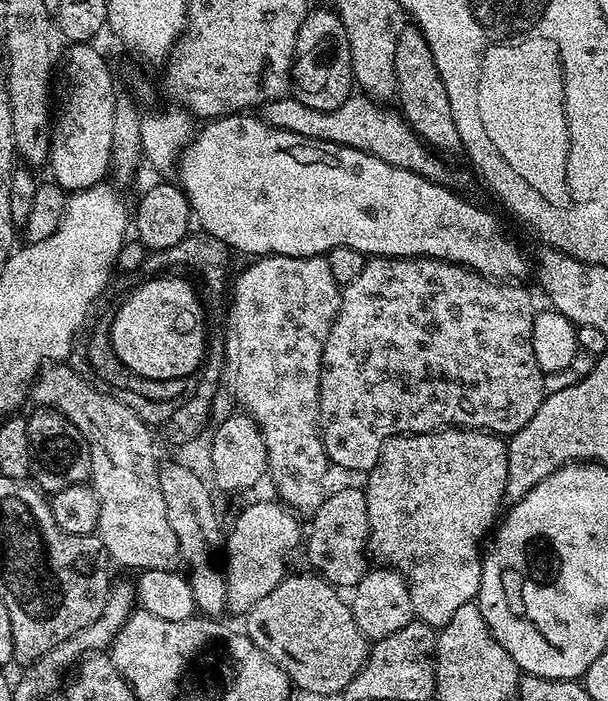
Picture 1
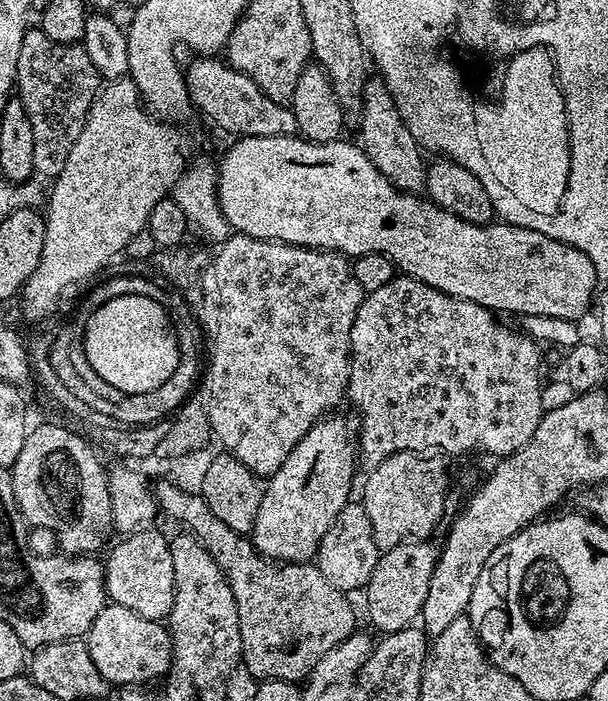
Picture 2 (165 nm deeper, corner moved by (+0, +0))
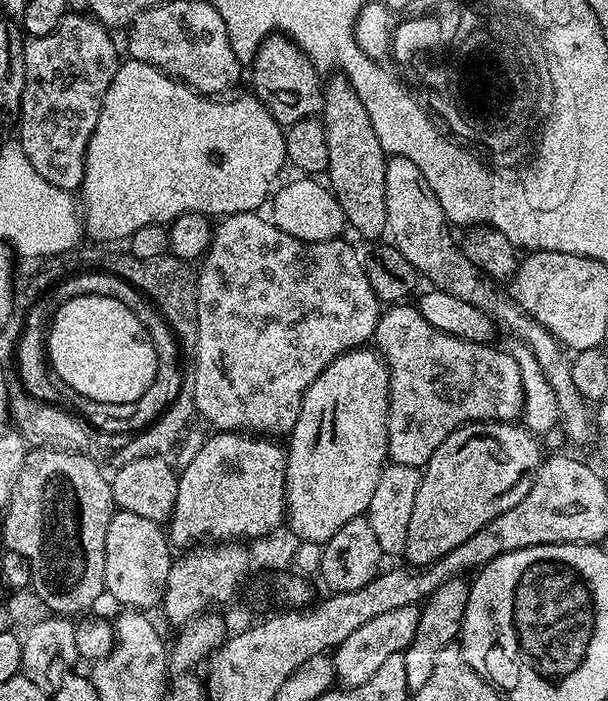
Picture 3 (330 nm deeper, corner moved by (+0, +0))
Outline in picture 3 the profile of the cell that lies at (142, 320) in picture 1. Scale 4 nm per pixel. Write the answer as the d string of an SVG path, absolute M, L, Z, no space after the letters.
M79 296L59 305L46 329L46 359L56 379L67 388L103 404L125 404L142 398L156 373L156 351L148 331L138 322L134 310L109 296Z

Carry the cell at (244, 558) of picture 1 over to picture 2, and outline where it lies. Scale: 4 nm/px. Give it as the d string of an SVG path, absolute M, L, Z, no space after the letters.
M329 414L318 423L308 433L294 450L278 466L278 470L273 476L267 477L262 488L262 502L258 506L258 518L254 518L254 526L250 533L253 546L269 560L279 560L290 564L302 564L311 561L316 555L318 546L330 530L334 518L350 502L348 496L352 492L352 479L356 476L358 469L358 432L344 416L340 414Z

